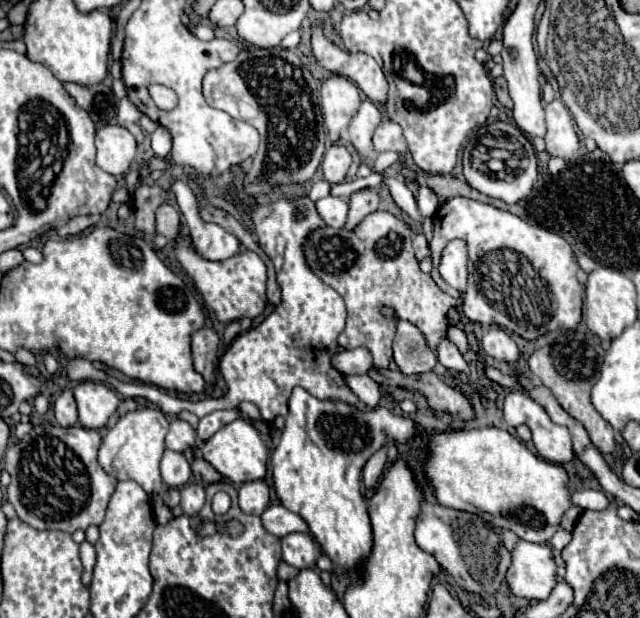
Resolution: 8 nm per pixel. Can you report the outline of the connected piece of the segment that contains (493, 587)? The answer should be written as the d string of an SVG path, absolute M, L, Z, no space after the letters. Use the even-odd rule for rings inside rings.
M423 499L421 503L421 513L415 525L415 541L423 551L431 553L437 559L437 563L455 579L461 589L469 593L497 593L511 565L511 553L503 545L503 533L499 531L499 527L495 531L489 521L483 521L475 513L455 511L427 499ZM499 541L501 547L497 547Z

